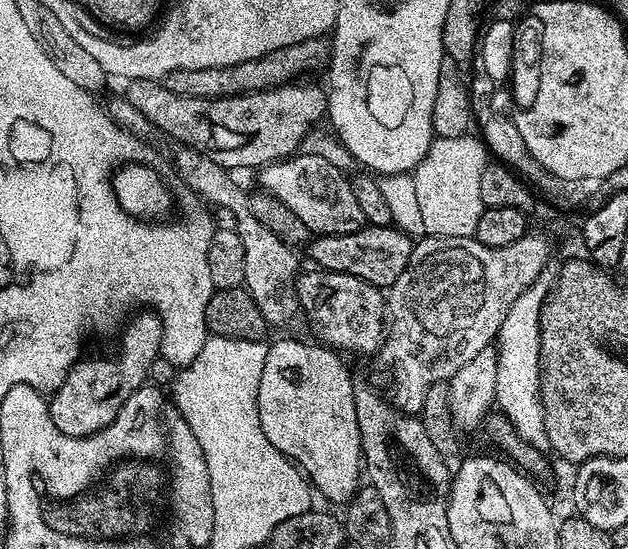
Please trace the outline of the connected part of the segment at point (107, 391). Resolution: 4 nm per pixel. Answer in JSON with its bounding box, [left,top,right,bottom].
[48,315,161,437]

